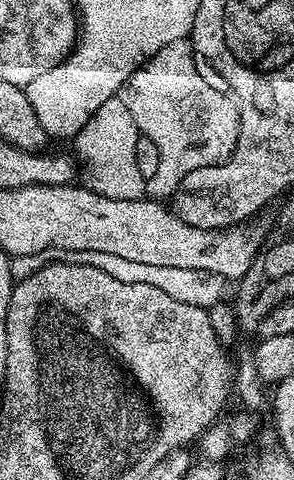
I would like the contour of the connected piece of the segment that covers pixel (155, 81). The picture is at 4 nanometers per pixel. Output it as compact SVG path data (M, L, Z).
M188 39L171 42L171 46L163 46L159 54L150 58L145 67L135 70L119 93L142 137L159 146L157 182L173 180L179 186L191 170L229 159L237 145L241 109L232 95L224 96L215 85L205 81L204 74L197 72L197 64L198 57Z

